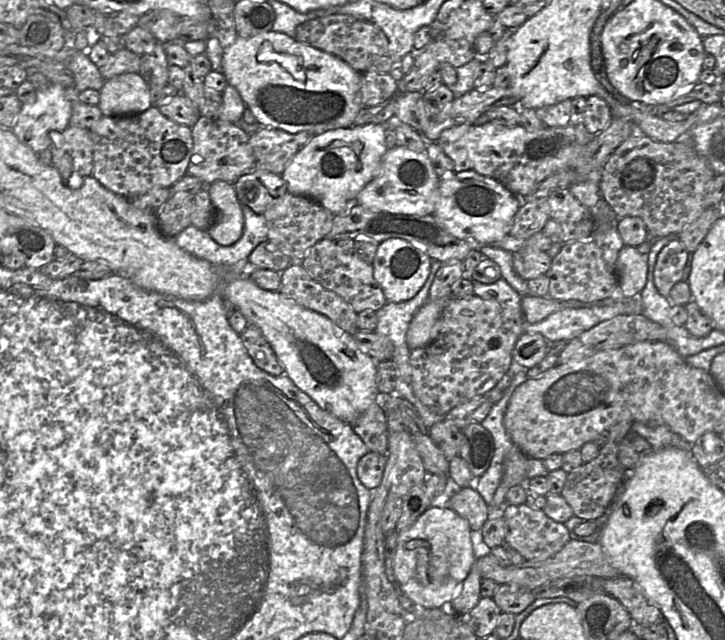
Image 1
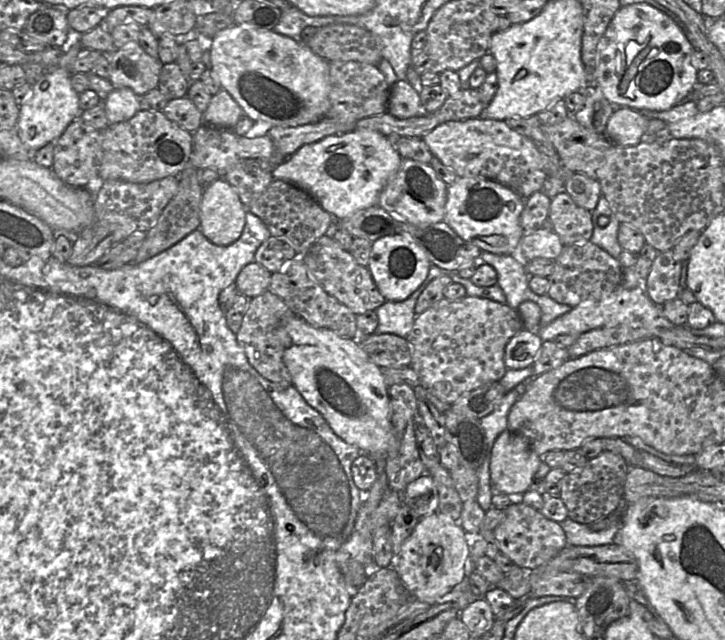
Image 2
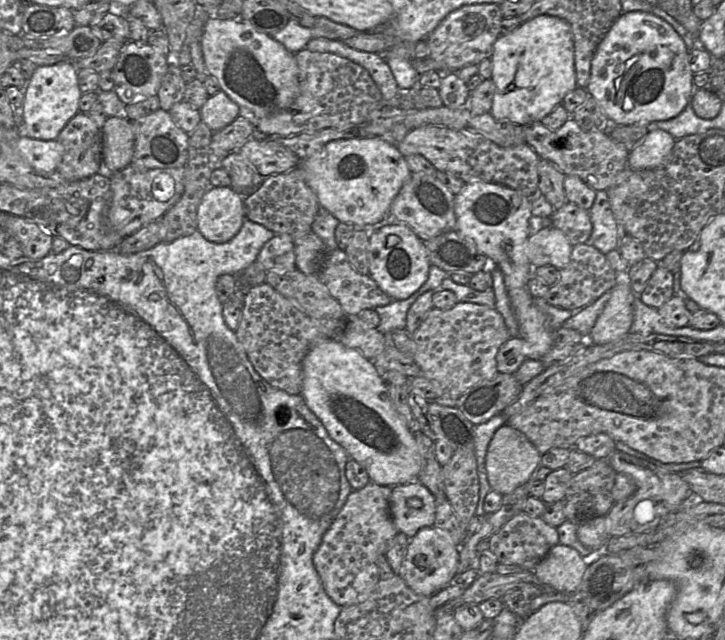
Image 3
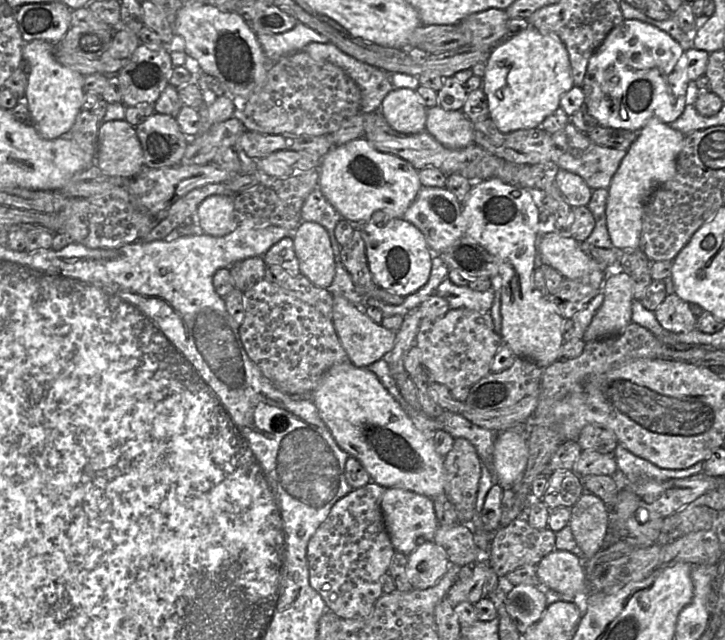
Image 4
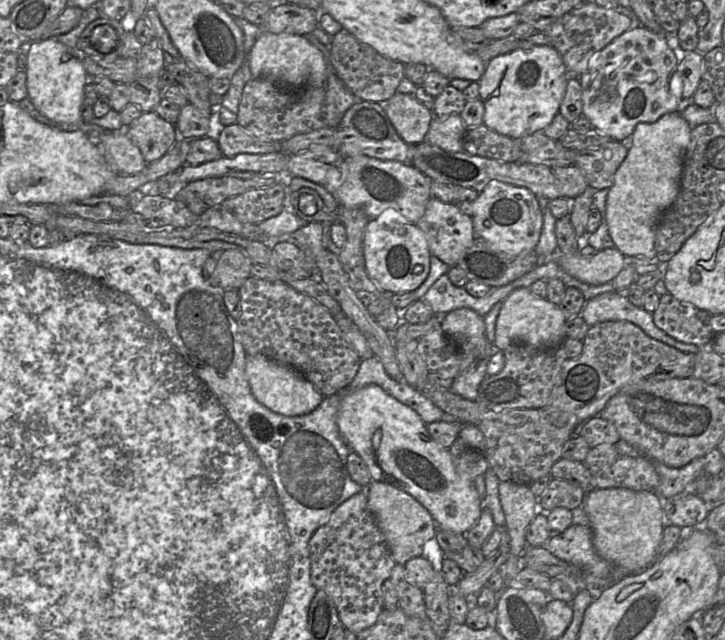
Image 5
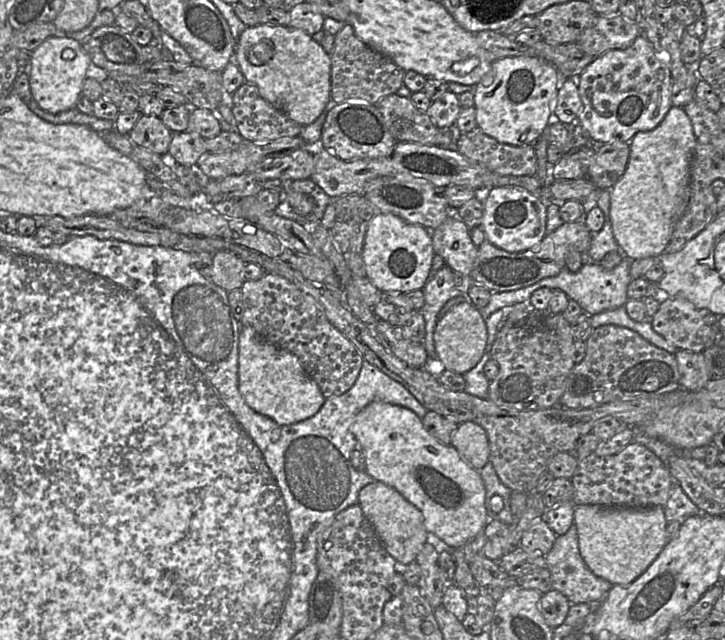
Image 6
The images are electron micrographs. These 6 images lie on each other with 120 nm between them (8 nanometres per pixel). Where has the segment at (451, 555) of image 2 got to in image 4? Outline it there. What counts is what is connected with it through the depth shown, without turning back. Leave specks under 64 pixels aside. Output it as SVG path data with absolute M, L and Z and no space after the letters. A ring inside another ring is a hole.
M425 541L407 556L407 578L416 590L434 586L451 565L443 547Z

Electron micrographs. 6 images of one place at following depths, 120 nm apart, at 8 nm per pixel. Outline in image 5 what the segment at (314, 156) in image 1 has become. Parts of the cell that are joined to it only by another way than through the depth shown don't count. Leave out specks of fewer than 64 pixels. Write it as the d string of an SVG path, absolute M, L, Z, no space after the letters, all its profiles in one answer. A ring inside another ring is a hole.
M358 155L343 157L338 167L329 170L323 186L334 195L339 205L359 208L370 219L377 218L386 209L394 209L407 221L416 224L431 198L430 183L427 176L409 163Z

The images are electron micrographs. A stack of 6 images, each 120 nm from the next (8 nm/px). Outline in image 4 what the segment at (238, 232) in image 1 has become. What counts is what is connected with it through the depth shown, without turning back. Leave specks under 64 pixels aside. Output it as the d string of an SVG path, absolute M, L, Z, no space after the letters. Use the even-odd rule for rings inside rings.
M233 196L207 197L190 219L192 223L200 225L204 234L214 237L225 236L239 225L234 210Z

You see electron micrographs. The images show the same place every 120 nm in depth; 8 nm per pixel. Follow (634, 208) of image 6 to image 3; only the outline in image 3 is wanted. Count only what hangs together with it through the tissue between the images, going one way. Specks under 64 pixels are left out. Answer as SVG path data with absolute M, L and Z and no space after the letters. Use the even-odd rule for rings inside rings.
M652 128L629 152L628 167L633 170L655 169L669 158L676 139L667 131Z

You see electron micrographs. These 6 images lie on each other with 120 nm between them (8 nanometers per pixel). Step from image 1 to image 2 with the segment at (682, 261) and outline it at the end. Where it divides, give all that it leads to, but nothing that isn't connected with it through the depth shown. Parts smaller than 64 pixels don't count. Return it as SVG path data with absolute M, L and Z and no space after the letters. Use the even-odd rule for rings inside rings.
M672 250L658 252L646 278L644 290L655 304L676 299L681 290L682 262L676 260Z

